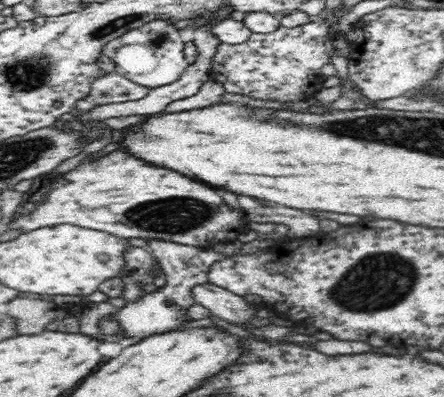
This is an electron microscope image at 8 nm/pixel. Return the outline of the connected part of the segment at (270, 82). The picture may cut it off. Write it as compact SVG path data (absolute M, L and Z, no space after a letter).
M309 22L308 25L295 28L280 26L276 28L276 31L267 34L252 32L244 43L238 45L219 43L216 53L211 59L211 79L220 82L225 91L232 94L282 103L308 100L322 88L324 78L320 68L324 67L324 64L330 63L330 57L336 53L334 46L332 46L334 37L334 33L328 30L328 27Z

